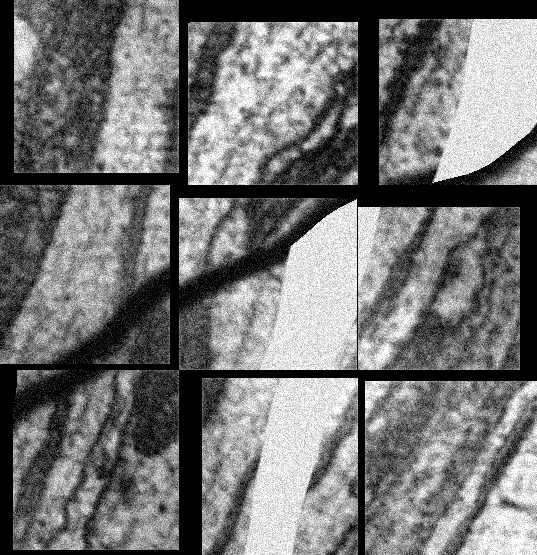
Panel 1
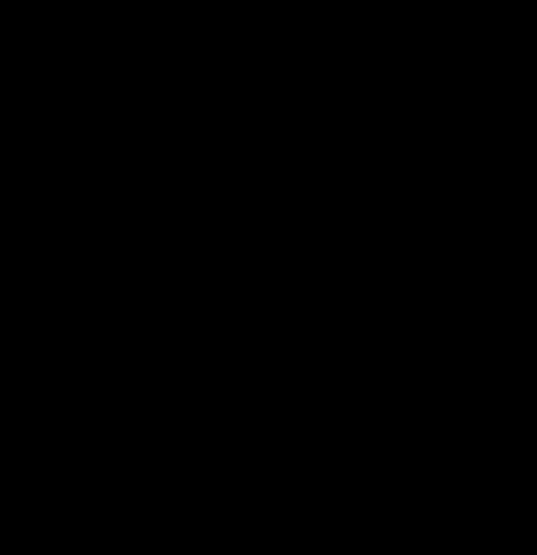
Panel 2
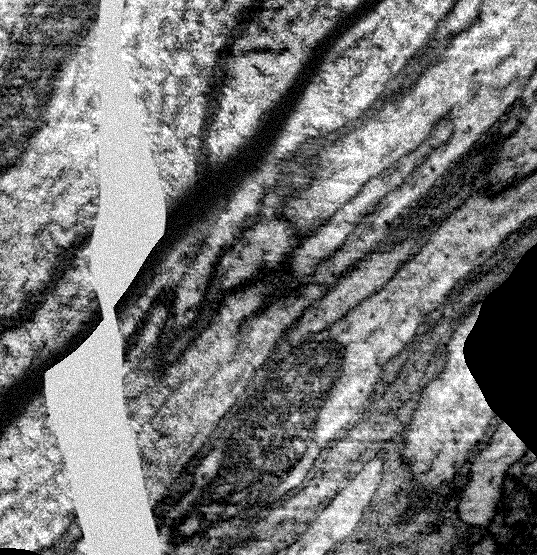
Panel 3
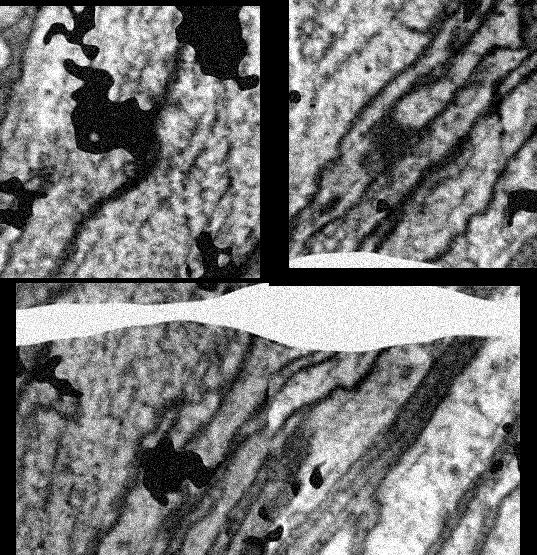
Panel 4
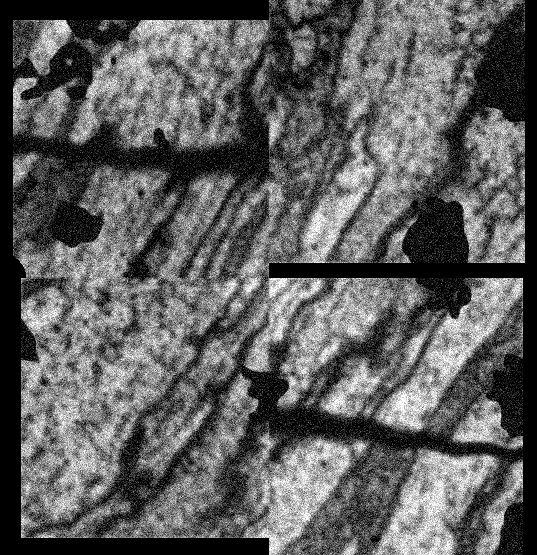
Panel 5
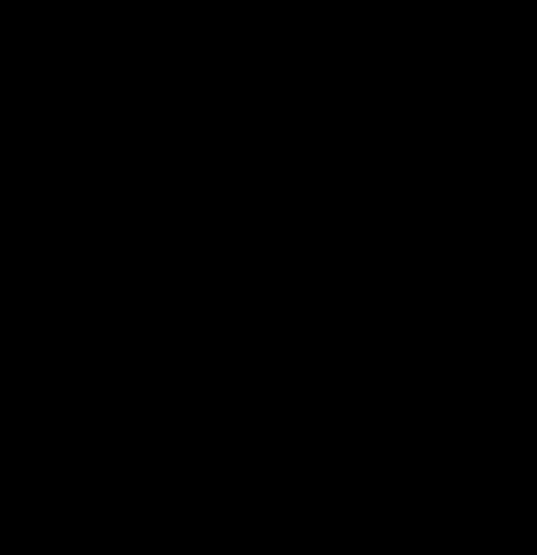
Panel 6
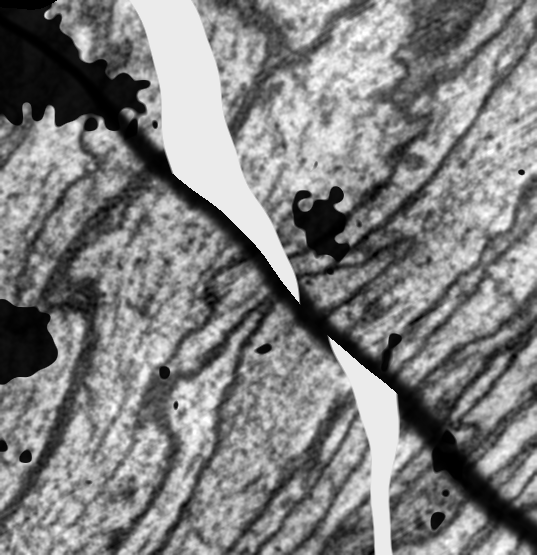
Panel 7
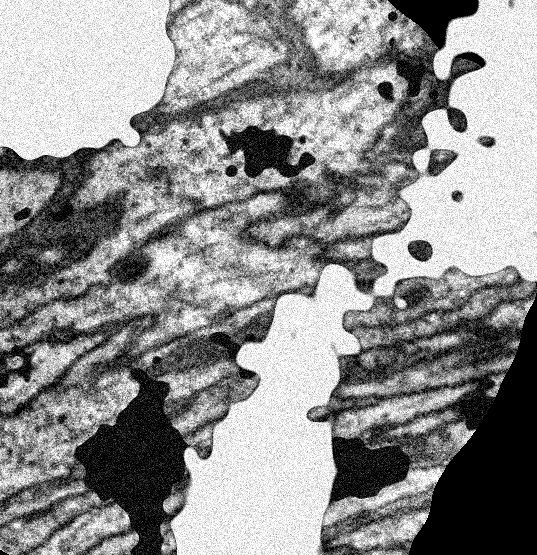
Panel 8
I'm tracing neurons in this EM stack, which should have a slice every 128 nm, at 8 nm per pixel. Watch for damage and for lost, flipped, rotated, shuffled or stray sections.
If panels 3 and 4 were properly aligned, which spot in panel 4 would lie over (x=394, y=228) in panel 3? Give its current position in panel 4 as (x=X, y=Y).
(x=434, y=197)

